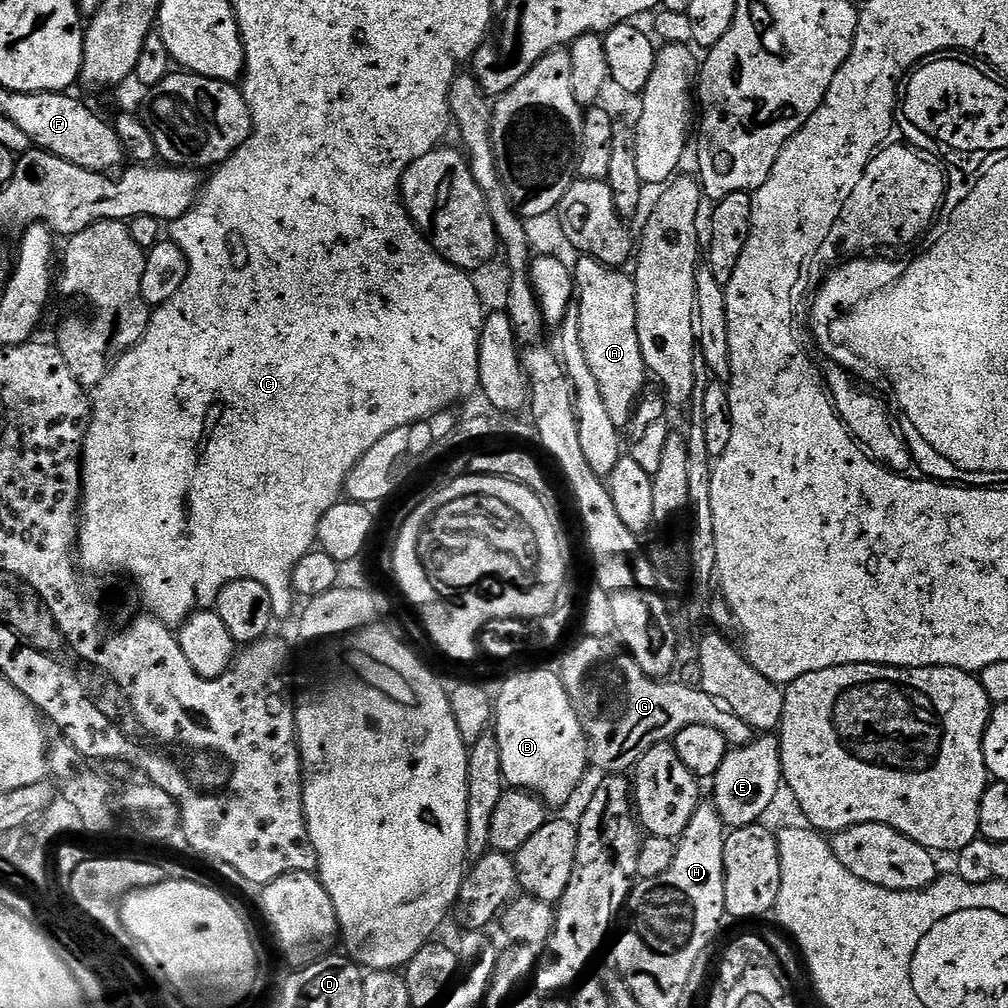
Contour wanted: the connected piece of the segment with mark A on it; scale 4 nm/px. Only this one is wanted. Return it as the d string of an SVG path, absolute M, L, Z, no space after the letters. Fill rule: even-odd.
M581 255L580 261L574 264L575 277L575 303L578 304L580 315L580 337L582 338L582 351L586 353L586 362L598 381L598 390L602 394L602 403L610 413L614 426L627 429L632 423L632 414L640 402L641 395L646 387L650 373L644 365L642 346L638 346L638 322L636 321L636 281L620 268L610 268L601 260L593 256Z

